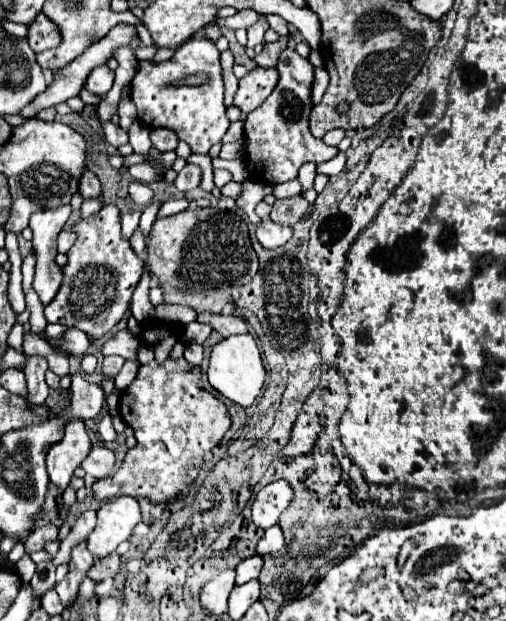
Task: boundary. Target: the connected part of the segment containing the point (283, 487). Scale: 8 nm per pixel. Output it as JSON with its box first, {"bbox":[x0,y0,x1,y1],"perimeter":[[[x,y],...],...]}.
{"bbox":[253,479,295,529],"perimeter":[[[277,479],[265,485],[253,501],[253,523],[261,529],[269,529],[277,523],[279,515],[289,507],[295,491],[285,479]]]}

